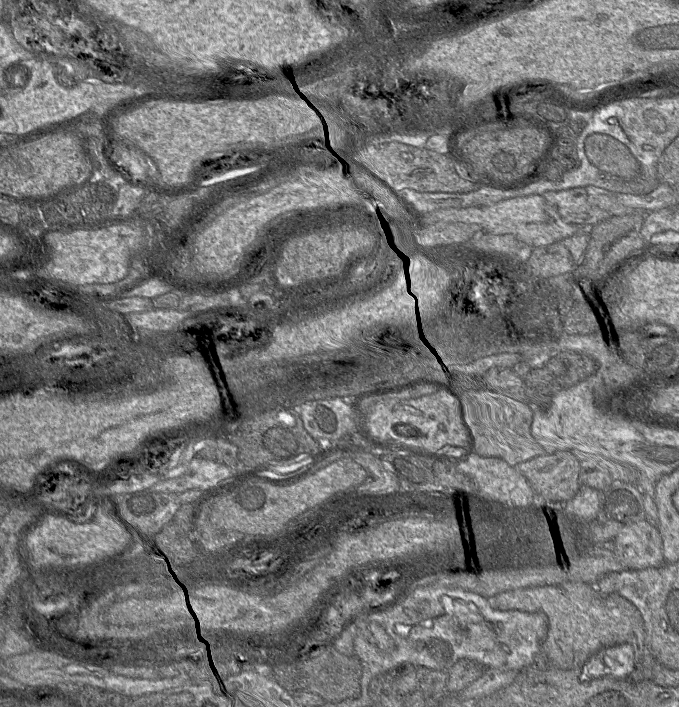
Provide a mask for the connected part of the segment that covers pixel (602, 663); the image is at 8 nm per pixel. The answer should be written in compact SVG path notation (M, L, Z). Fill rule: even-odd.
M619 644L590 657L580 667L579 680L588 682L602 677L629 678L634 669L632 649L627 644Z

